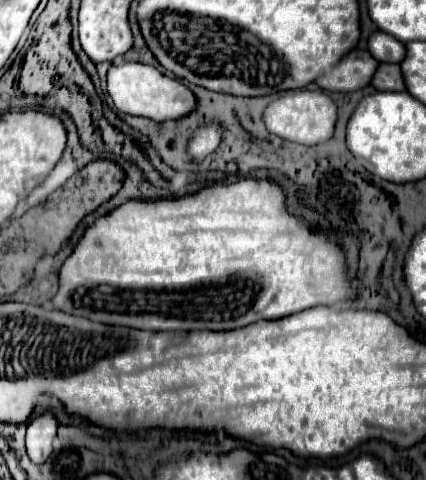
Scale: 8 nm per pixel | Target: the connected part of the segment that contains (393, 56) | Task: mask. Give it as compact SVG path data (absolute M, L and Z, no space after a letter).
M375 31L367 39L367 49L377 61L389 61L389 63L399 63L405 53L405 45L397 41L393 35Z

